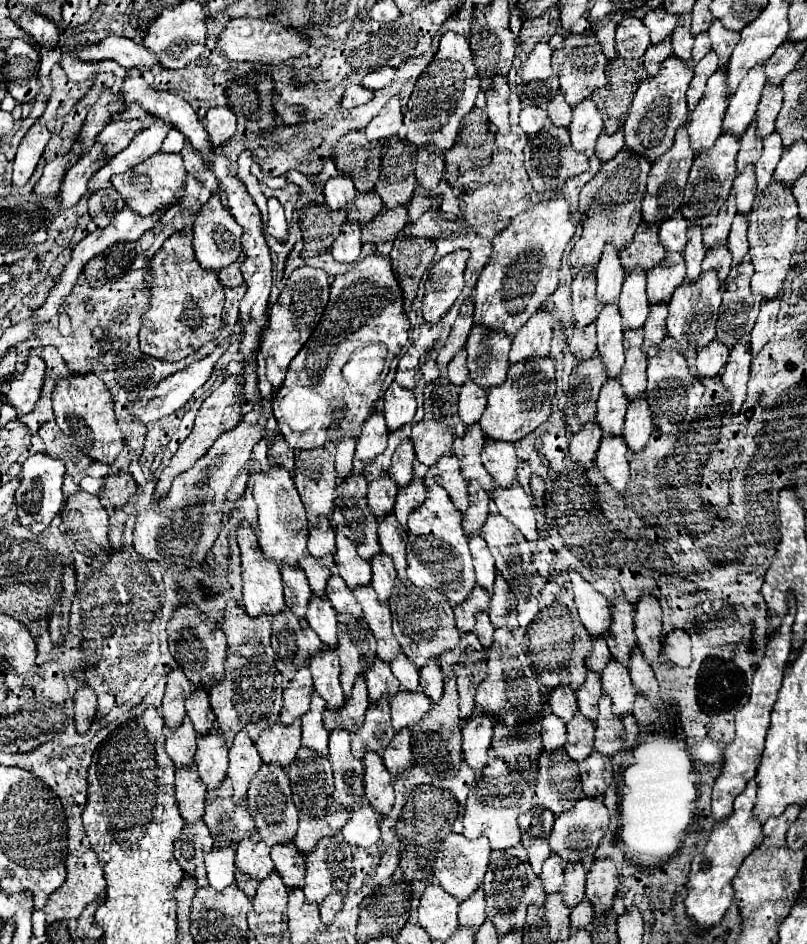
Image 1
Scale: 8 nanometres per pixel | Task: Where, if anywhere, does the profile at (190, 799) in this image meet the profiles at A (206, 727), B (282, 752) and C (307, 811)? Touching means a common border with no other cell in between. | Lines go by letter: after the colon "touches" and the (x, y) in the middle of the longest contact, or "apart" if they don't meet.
A: apart
B: apart
C: apart

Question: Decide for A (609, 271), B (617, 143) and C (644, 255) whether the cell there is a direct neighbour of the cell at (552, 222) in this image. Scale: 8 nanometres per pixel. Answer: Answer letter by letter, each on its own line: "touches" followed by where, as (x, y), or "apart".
A: apart
B: apart
C: apart

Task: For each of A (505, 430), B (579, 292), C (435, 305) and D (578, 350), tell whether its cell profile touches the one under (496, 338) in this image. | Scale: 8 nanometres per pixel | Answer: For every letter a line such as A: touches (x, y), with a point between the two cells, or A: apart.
A: touches (501, 382)
B: apart
C: apart
D: apart

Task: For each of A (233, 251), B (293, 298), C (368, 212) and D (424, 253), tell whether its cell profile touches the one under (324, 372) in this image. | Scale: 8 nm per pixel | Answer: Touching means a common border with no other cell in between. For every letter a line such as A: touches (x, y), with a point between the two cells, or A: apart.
A: apart
B: touches (309, 336)
C: apart
D: touches (397, 281)

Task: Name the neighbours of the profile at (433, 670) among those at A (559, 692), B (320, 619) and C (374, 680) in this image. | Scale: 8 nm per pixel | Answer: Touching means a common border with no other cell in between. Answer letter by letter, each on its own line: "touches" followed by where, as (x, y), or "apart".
A: apart
B: apart
C: apart

